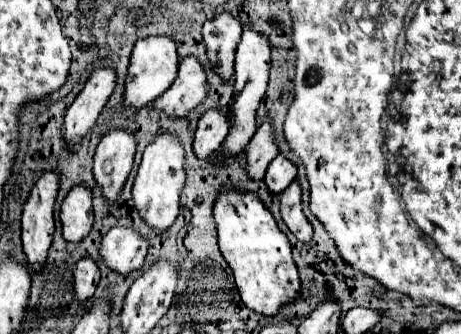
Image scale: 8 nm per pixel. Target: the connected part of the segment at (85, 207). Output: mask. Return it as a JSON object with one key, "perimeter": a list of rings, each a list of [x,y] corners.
{"perimeter":[[[77,185],[65,197],[61,205],[61,223],[63,239],[67,243],[79,243],[89,235],[93,227],[93,209],[91,209],[91,191],[85,185]]]}

